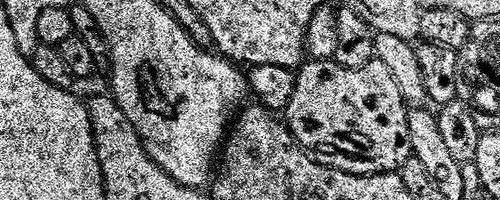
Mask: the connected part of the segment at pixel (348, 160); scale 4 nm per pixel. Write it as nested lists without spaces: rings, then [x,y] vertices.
[[[373,59],[361,69],[347,69],[336,60],[309,60],[296,73],[294,99],[290,99],[286,110],[286,124],[294,139],[298,139],[301,147],[308,150],[318,163],[338,171],[369,177],[372,173],[397,172],[413,157],[409,108],[394,75],[390,75],[381,61]]]

